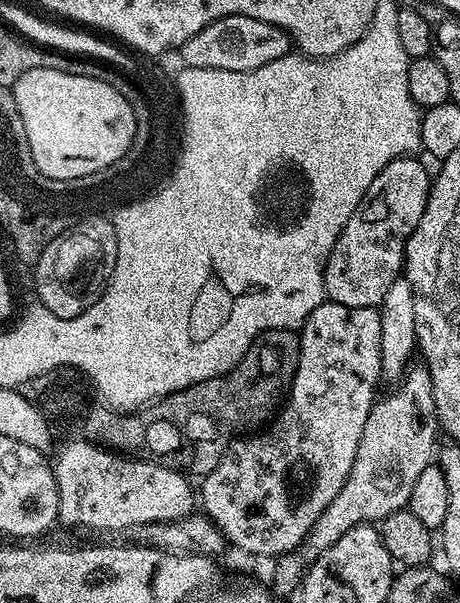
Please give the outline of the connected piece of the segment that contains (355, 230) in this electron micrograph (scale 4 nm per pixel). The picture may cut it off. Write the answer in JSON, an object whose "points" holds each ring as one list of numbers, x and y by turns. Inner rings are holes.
{"points":[[400,155,394,157,390,163,382,169,377,175,377,179,373,179,373,183,369,183,369,191,361,199,361,203,357,207,357,211,353,211,353,215,349,219,349,223,345,223,345,227,341,231,341,235,337,239,337,243,333,247,333,251,327,257,327,265,323,268,323,282,327,288,327,297,330,300,341,303,345,307,365,307,366,309,374,309,382,305,385,295,389,291,389,287,404,272,405,254,407,251,407,240,413,235,413,231,417,227,417,223,421,219,421,215,427,206,427,196,431,194,432,174,427,174,427,169,415,157,407,157,408,155]]}

